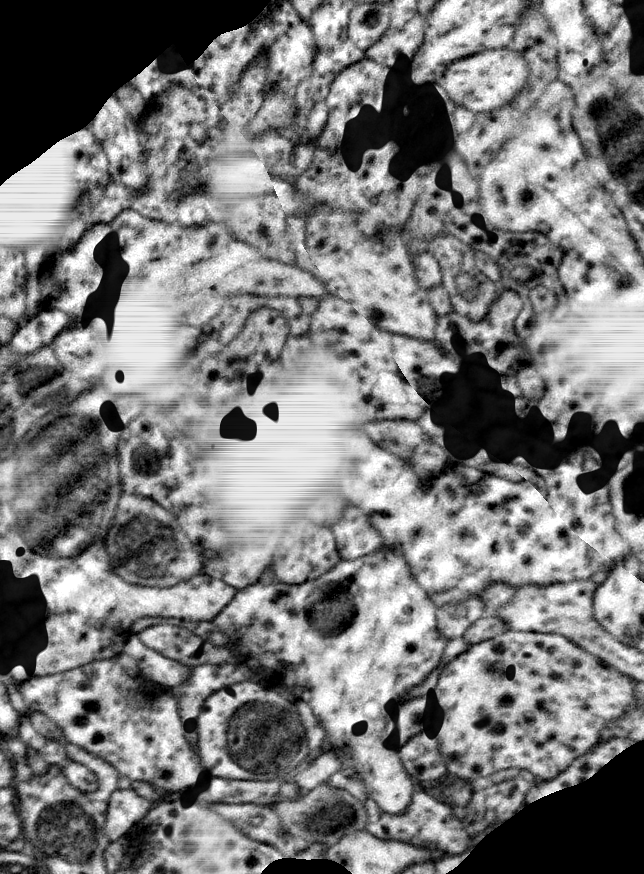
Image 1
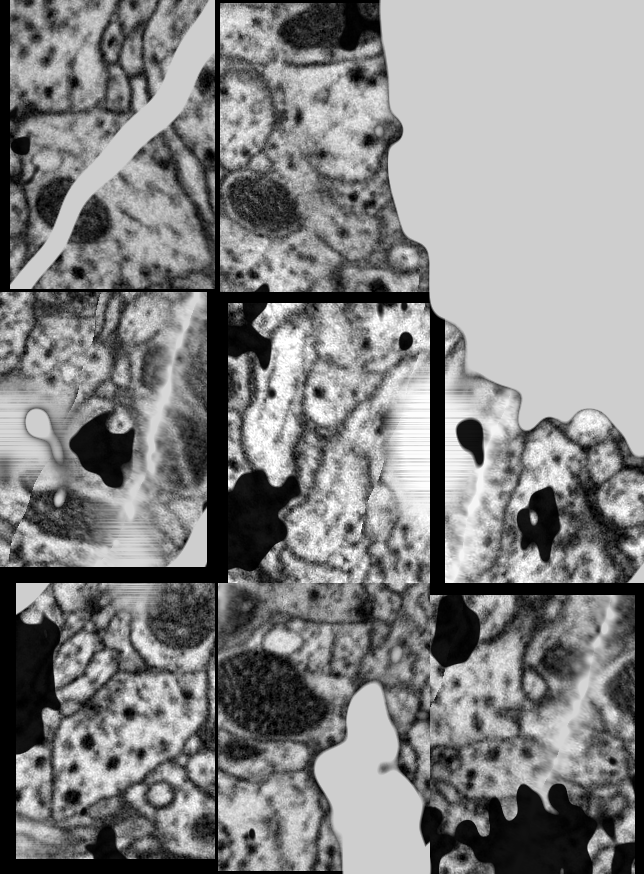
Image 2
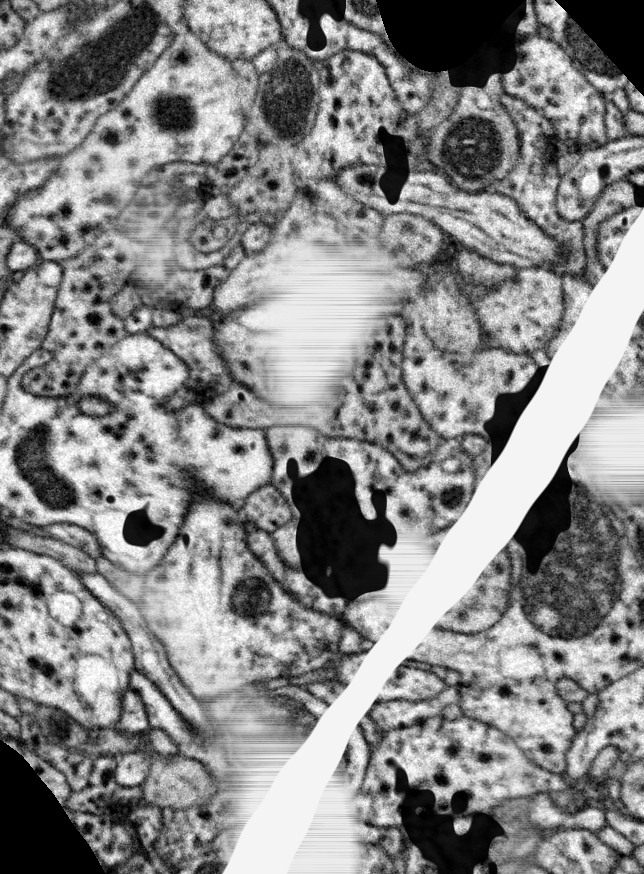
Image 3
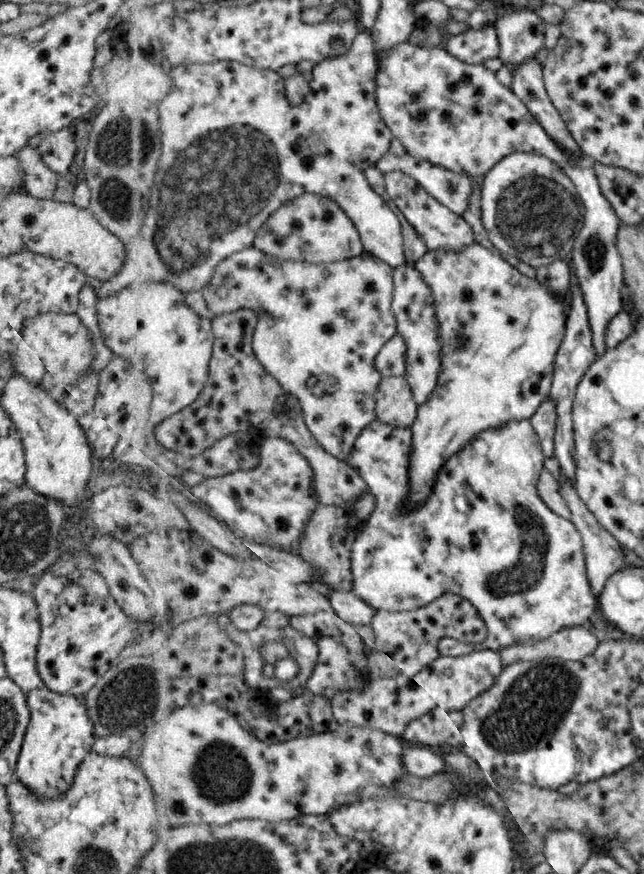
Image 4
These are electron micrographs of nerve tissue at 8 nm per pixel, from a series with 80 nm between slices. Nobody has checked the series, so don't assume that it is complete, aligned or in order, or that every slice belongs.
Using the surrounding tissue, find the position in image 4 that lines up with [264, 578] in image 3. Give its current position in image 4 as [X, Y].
[444, 350]

